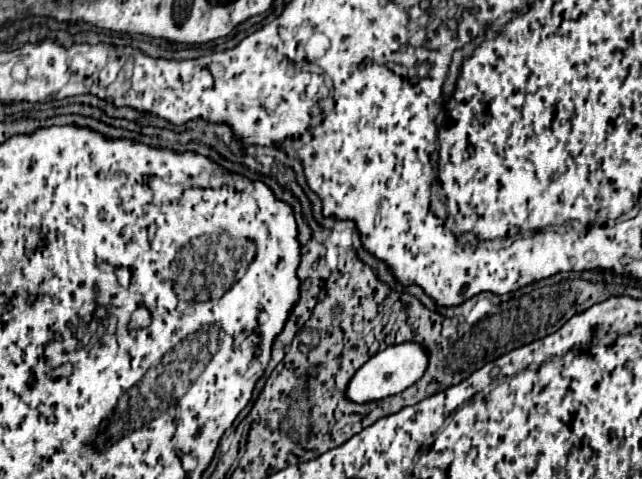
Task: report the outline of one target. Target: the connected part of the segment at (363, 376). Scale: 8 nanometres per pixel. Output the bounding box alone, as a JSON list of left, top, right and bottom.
[346,342,430,402]

